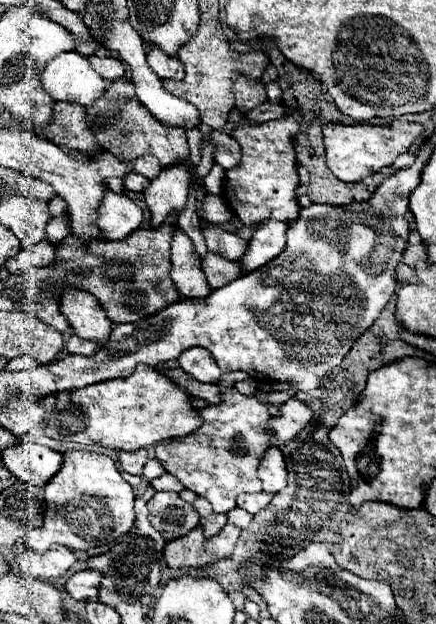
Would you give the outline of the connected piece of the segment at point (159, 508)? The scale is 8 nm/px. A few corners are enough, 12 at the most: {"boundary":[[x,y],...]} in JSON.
{"boundary":[[177,493],[147,501],[149,523],[165,541],[199,525],[197,511]]}

